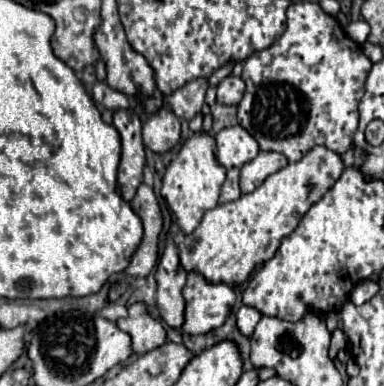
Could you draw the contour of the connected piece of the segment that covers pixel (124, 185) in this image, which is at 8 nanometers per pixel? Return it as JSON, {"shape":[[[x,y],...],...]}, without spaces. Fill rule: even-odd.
{"shape":[[[130,109],[114,111],[114,127],[122,139],[122,159],[118,167],[118,187],[126,201],[130,201],[142,183],[144,167],[144,145],[142,145],[142,123]]]}

